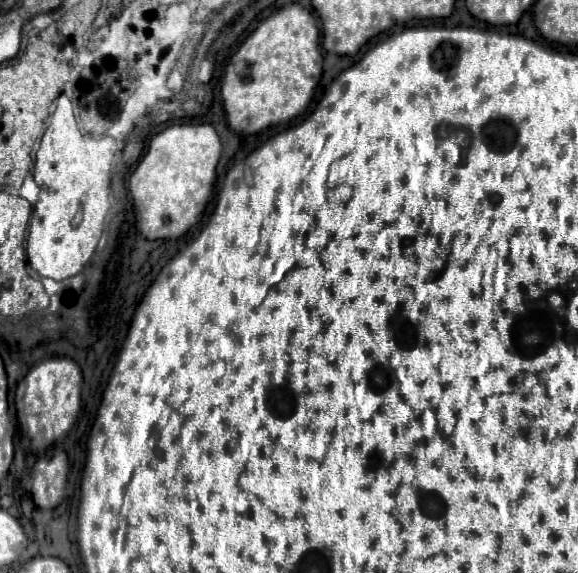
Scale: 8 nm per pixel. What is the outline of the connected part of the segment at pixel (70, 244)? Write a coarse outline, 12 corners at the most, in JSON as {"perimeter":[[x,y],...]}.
{"perimeter":[[59,100],[33,170],[27,258],[79,274],[109,210],[117,144]]}

